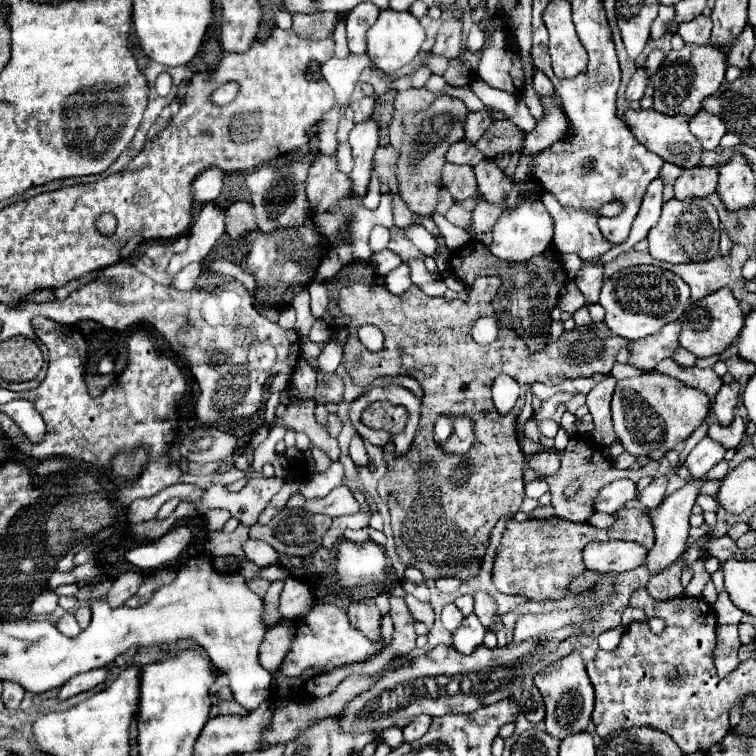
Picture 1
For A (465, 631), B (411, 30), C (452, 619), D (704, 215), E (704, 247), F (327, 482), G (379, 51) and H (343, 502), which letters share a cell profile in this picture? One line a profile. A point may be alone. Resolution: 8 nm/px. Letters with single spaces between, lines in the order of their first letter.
A
B G
C
D E
F
H

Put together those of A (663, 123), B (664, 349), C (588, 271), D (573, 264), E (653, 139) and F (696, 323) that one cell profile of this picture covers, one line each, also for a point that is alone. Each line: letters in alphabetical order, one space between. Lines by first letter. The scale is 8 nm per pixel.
A E
B
C
D
F

